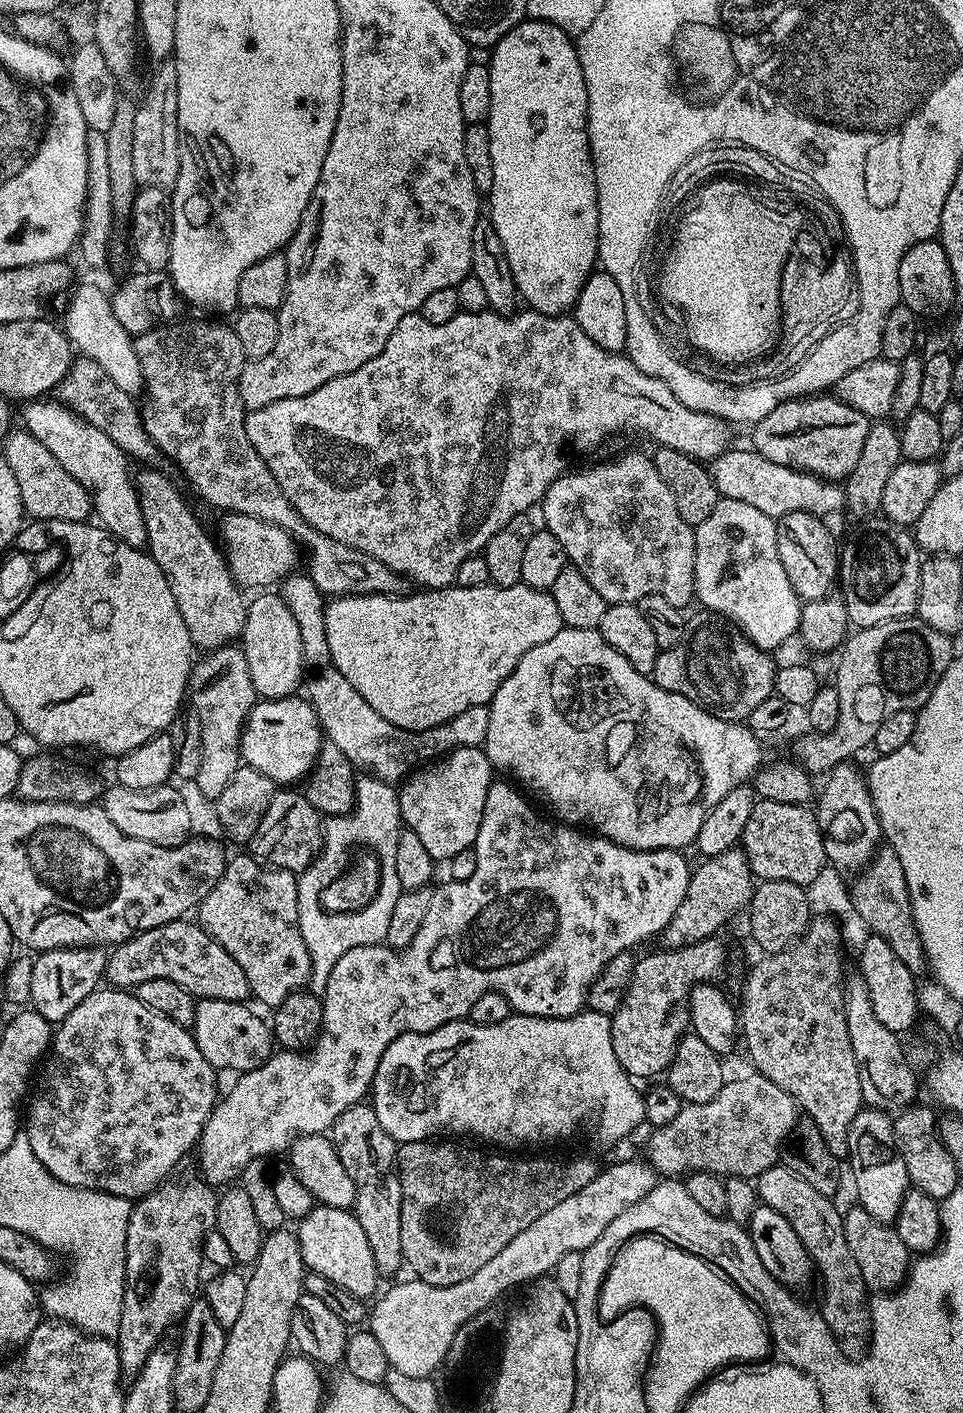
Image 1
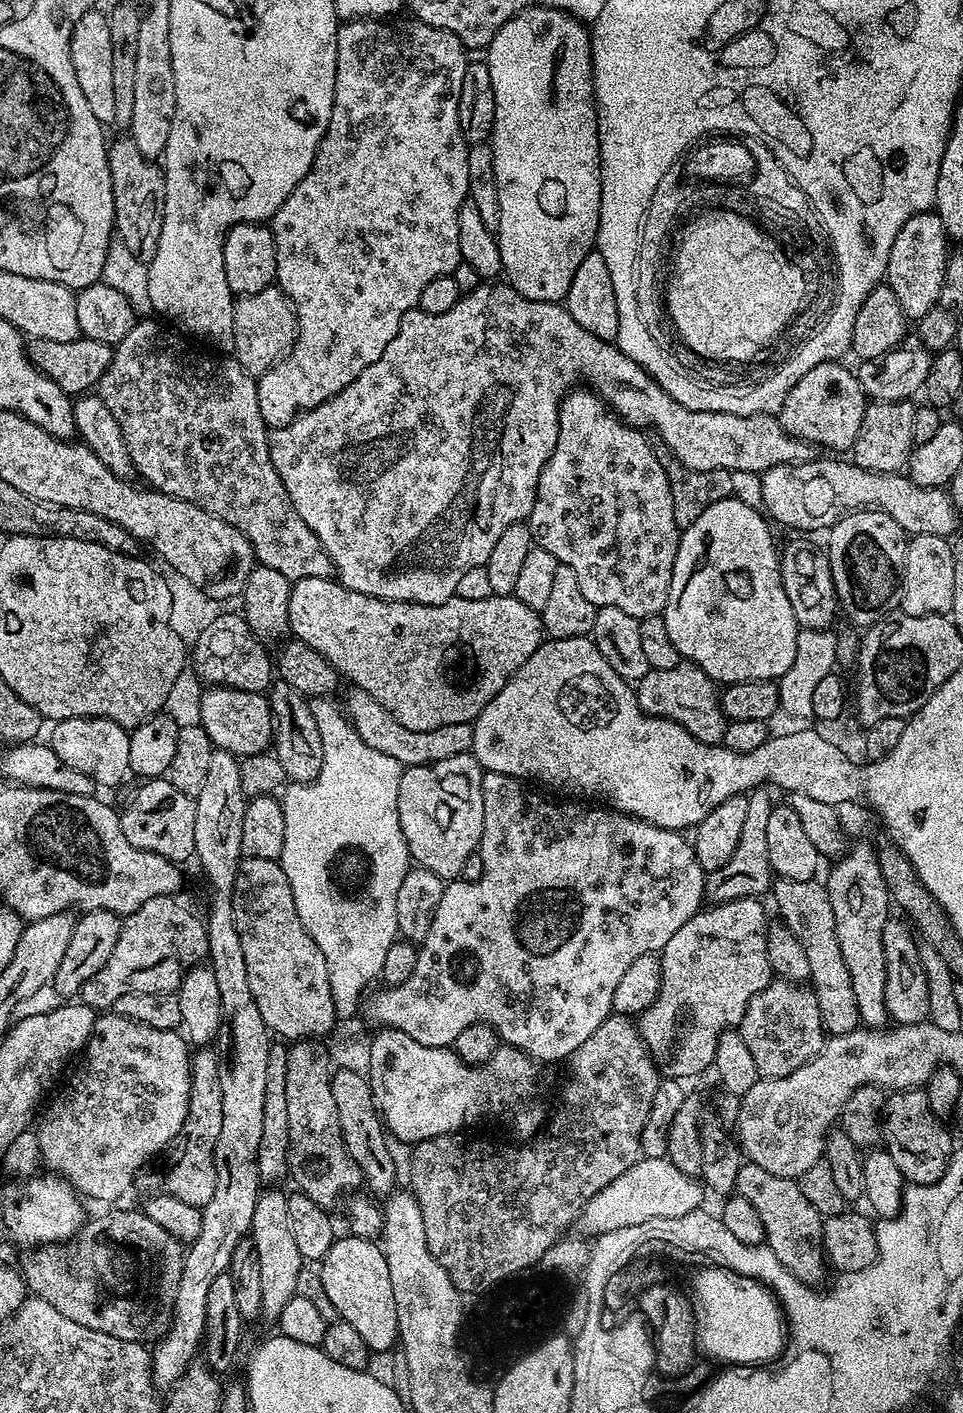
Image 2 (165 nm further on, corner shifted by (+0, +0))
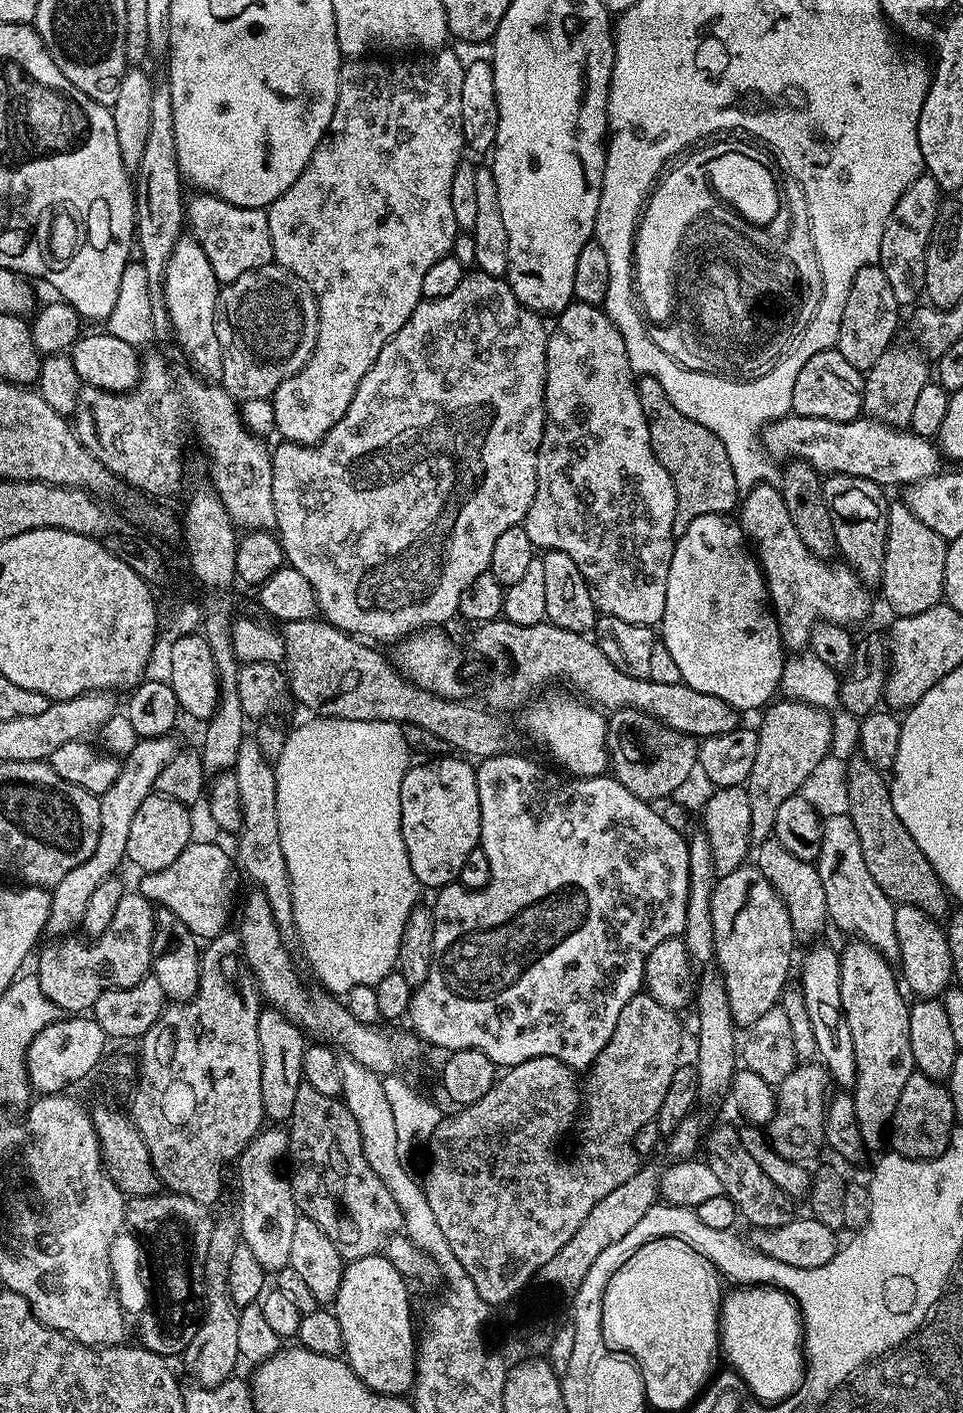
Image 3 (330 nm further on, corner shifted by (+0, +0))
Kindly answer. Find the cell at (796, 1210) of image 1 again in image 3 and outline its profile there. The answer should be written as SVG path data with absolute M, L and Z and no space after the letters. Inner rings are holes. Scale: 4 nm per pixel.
M720 1124L712 1133L707 1133L702 1144L703 1159L714 1170L723 1195L729 1196L736 1204L737 1213L749 1220L752 1228L777 1228L794 1218L793 1201L766 1174L762 1174L762 1166L750 1158L750 1153L742 1147L740 1128L731 1128L728 1124Z

